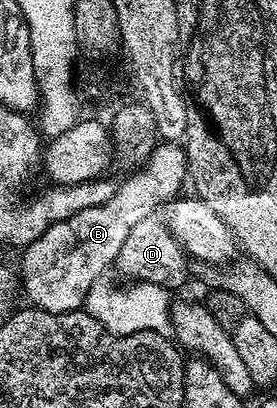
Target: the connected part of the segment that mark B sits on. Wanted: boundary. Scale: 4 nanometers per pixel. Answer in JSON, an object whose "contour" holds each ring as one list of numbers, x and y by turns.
{"contour":[[139,169,139,179,134,172,130,172,122,182,118,182,109,201,90,209,81,209,65,221,51,225,22,252,19,279,27,301,45,312,80,310,88,293,100,282,99,277,118,262,121,246,129,237,130,230,166,205,163,191,157,191,153,185,143,181,143,170]]}

